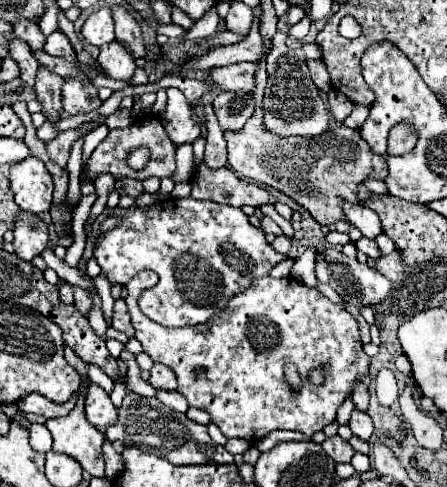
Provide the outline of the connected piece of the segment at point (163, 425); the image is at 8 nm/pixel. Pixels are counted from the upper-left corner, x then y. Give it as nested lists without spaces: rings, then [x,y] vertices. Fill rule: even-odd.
[[[128,392],[124,404],[118,408],[118,422],[106,430],[108,442],[122,442],[124,446],[138,446],[146,452],[158,454],[172,464],[232,464],[234,456],[224,448],[214,444],[208,436],[208,428],[188,420],[184,414],[174,412],[156,398],[142,398]]]

